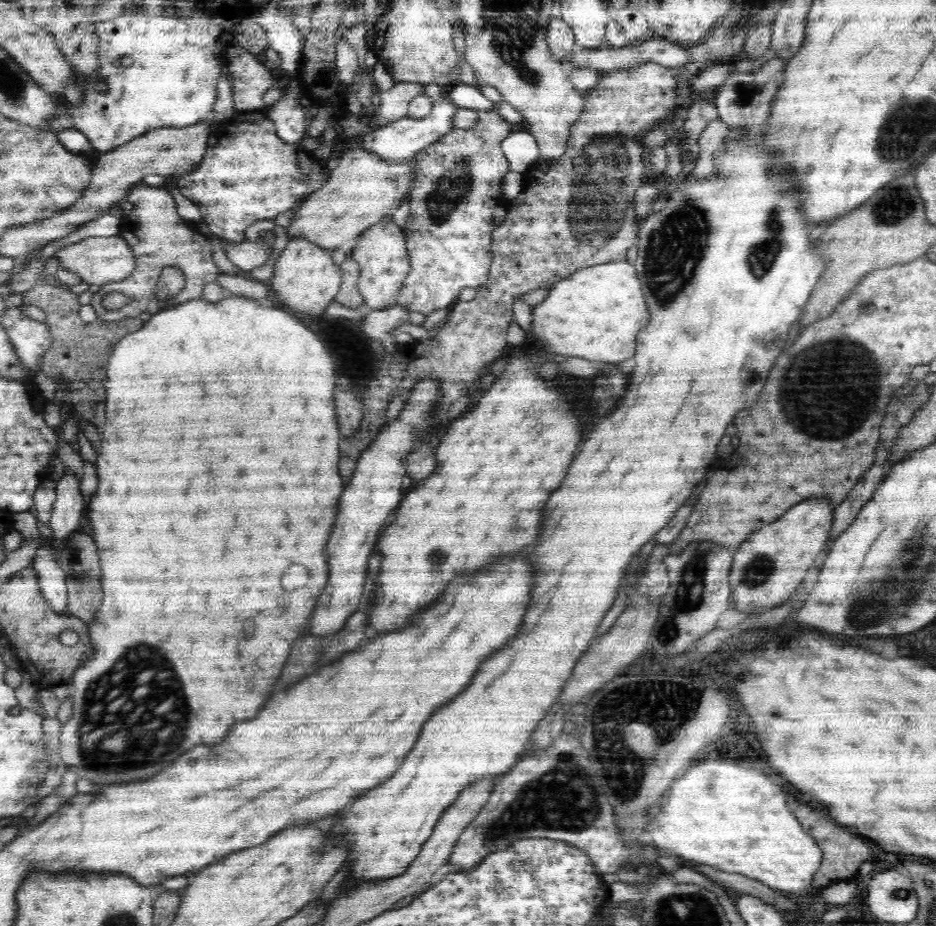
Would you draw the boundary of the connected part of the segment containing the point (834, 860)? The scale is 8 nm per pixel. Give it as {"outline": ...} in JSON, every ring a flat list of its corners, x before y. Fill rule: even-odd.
{"outline":[[808,806,795,809,794,814,796,814,796,819,802,823,802,829,816,839,820,849,822,849,822,862,820,862,820,868,816,870,816,874,814,874,814,880,812,880,812,885,818,889,818,892,835,882,852,879,858,875,860,864,869,860,870,856,870,847,868,847,866,840,856,840,848,830,844,830,842,826,836,826,834,822,822,818,816,810,812,810]]}

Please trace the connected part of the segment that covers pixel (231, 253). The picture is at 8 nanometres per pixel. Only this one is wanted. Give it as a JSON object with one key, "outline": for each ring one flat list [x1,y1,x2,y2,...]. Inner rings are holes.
{"outline":[[245,239,244,242,225,244,224,250,234,266,246,272,262,266,270,258,272,244,257,239,249,242]]}

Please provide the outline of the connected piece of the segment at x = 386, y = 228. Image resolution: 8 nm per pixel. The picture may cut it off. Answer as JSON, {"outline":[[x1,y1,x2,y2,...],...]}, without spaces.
{"outline":[[392,219,377,222,357,237,351,257,359,264,357,289,365,300,365,306,370,310,384,310,396,305,411,267,404,229]]}

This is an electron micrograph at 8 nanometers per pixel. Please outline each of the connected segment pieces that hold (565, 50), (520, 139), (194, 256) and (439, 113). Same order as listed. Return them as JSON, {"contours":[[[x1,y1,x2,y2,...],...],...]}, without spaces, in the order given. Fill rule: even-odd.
{"contours":[[[552,17,547,26,546,39,553,59,568,68,568,60,577,49,572,27,560,17]],[[515,127,501,142,500,148,508,159,510,171,525,174,538,164,538,143,525,127]],[[163,186,134,187,124,200,132,202,133,209,130,215,123,215,118,236,122,237,132,249,136,259,134,272,121,281,109,282,101,285,98,292,93,293,91,305,96,314,97,321,115,322,126,318,138,317,142,312,156,314,164,308,170,308,182,302,202,298,202,288,208,282,215,282,222,270,212,259,212,246,209,238,197,229,196,225,184,220,176,212,176,203,170,192],[166,268,177,268,182,271,185,278,184,290,170,300,158,300,155,297,156,283],[111,292,120,292,130,297,130,302,122,308,104,308,101,300]],[[442,95,438,100,434,100,431,114,428,117,422,119,403,117,362,135,362,149,390,162,412,159,420,150,433,145,454,128,452,119,454,119,456,112,458,112,458,107,448,101,445,95]]]}

